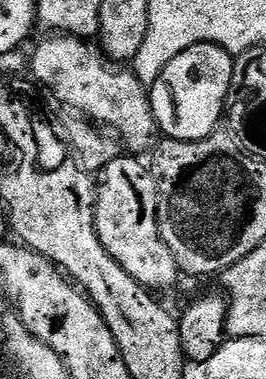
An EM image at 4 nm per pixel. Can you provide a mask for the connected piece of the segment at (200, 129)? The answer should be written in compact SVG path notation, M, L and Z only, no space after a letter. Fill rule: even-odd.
M195 44L190 46L190 50L182 50L178 58L174 58L164 67L162 73L162 84L168 87L168 92L172 95L172 116L176 119L176 124L167 125L166 132L173 140L207 140L209 136L217 131L220 124L220 115L225 115L226 105L234 92L232 79L237 79L238 64L235 64L233 53L227 52L217 44Z

